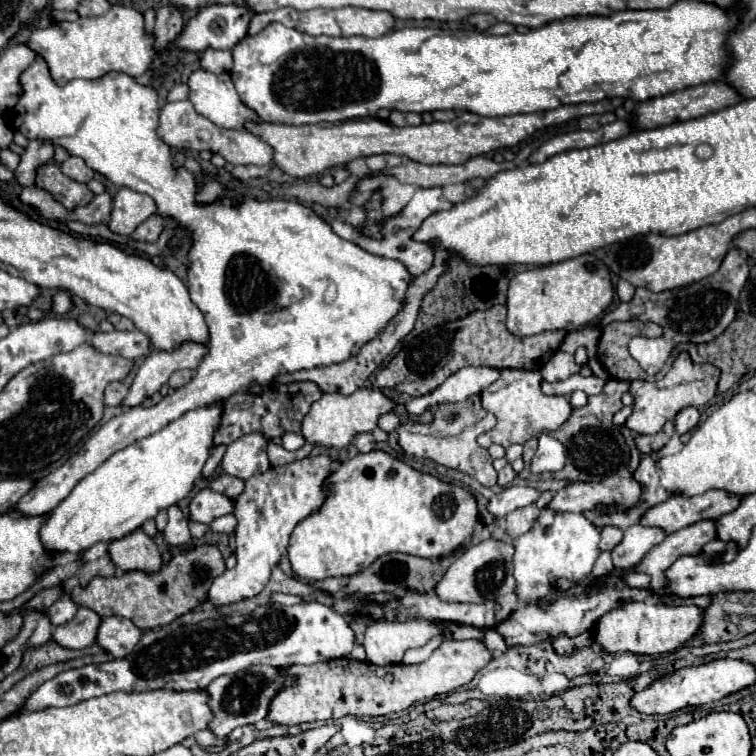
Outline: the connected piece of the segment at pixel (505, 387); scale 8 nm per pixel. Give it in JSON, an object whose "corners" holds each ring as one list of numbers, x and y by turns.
{"corners":[[502,370,500,378,492,382,482,394,484,410,496,416,496,426,478,438,482,448,490,444,500,444,504,448,512,444,524,444,526,440,560,428,572,412,572,406,564,406,564,396,546,396,540,390,540,372,538,370]]}

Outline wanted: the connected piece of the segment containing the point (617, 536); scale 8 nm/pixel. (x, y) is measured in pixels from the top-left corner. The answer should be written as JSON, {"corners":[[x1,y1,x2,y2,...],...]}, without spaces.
{"corners":[[604,526,602,528,600,550,612,550,620,540,622,540,622,530,618,526]]}

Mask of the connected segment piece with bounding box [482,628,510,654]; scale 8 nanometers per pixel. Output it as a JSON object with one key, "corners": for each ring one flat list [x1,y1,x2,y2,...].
{"corners":[[492,628,486,630,486,636,484,636,482,642,484,642,492,652,496,652,496,654,502,654,504,650,510,648,510,646,504,642,504,638,500,638,500,634,496,634,496,630,492,630]]}

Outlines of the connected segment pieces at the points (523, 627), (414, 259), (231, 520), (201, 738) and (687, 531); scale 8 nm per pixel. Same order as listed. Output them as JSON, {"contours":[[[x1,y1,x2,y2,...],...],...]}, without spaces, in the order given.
{"contours":[[[608,588,608,590,600,590,600,592,592,592,588,596,560,596,558,600,550,602,550,604,524,604,518,606,510,618,498,622,494,628,506,638,506,642,510,646,532,646,538,642,546,642,548,638,556,638,558,634,568,634,568,636,576,636,582,634,588,628,594,628,596,622,610,612,612,608,620,606,620,600,646,600,650,594,646,590,632,590,632,588]],[[418,188,416,194,414,194,414,198,412,198,398,214,392,214,392,216,388,216,388,218,382,222,382,238,380,238,380,240,376,240,376,238,364,234,362,228,350,226,350,224,346,224,346,222,334,220,330,226,332,226,332,230,334,230,340,238,344,238,344,240,348,240,348,242,354,242,356,246,364,248,364,250,370,252,370,254,378,254,378,256,384,256,384,258,400,260,400,262,410,270,412,276,420,276,420,274,424,274,424,272,432,266,434,248,432,248,430,244,426,244,426,242,416,242,416,240,412,240,412,234,420,228,420,224,422,224,424,218,428,218,428,216,434,214,434,212,448,210,450,206,452,206,450,202,442,200,442,190,440,190,440,188,428,188,428,190,426,190,426,188]],[[226,514,226,516,220,516,220,518,216,518,212,524,210,524,210,528,214,532,224,532,224,534,234,534,234,530,236,530,236,518,232,516,232,514]],[[202,730,202,732,196,732,192,736,200,746,226,746,230,742,228,736,224,738,216,738,216,734,212,734,212,730]],[[704,518,700,522,694,522,692,526,668,534,666,540,656,548,652,548,636,568,648,572,652,576,652,588,658,590,666,584,664,570,670,568,670,564,676,558,680,558,682,554,698,554,702,546,714,538,716,538,716,520]]]}

